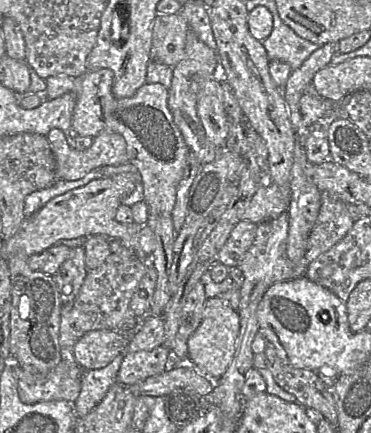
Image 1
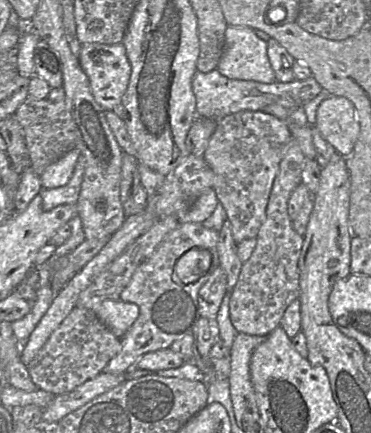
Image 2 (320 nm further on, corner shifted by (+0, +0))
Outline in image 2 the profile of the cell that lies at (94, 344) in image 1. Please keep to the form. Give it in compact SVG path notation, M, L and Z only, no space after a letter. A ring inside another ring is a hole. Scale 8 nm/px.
M117 299L104 301L95 306L92 311L115 336L122 339L137 319L139 308L134 303Z

